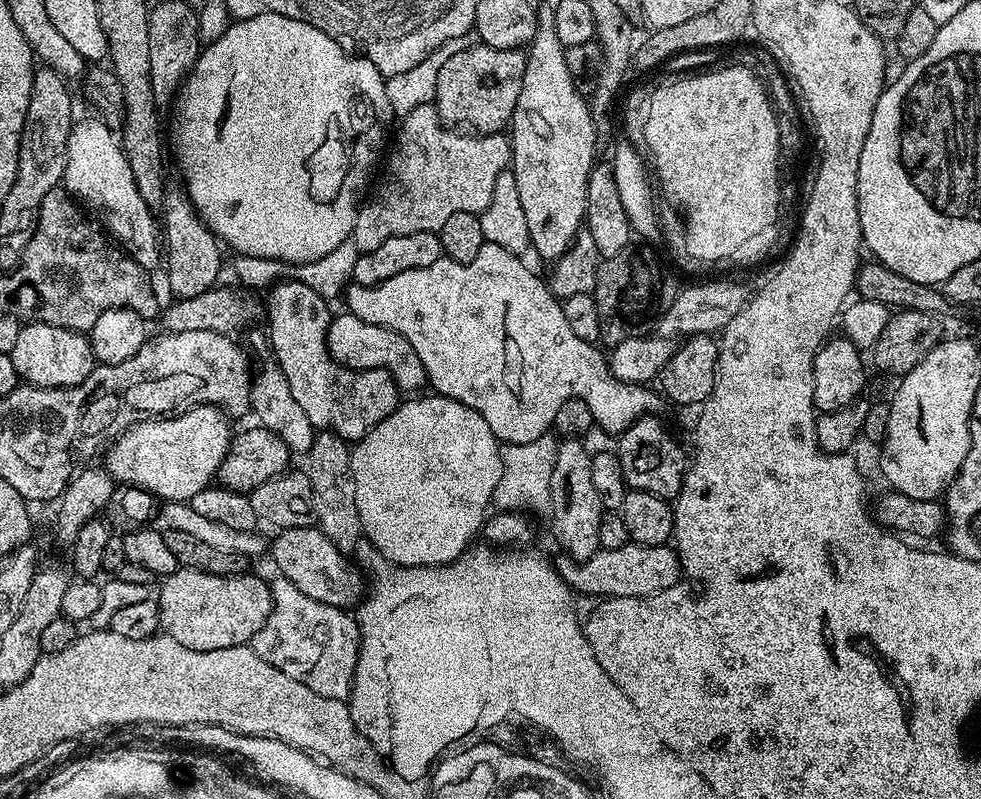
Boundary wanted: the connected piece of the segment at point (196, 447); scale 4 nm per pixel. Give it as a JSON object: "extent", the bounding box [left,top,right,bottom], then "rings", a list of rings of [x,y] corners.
{"extent":[106,404,234,502],"rings":[[[197,404],[179,414],[144,418],[125,428],[107,445],[106,467],[113,481],[151,492],[161,501],[191,502],[198,490],[217,479],[234,439],[229,417],[210,404]]]}

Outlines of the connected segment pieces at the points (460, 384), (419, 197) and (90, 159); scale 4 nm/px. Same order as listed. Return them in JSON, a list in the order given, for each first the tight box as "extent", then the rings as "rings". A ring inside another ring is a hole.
[{"extent":[342,242,661,444],"rings":[[[485,242],[482,250],[478,250],[478,254],[474,257],[474,262],[463,264],[442,258],[430,266],[422,266],[422,270],[406,270],[406,274],[394,274],[394,278],[386,278],[386,282],[382,282],[378,286],[362,286],[352,282],[348,284],[343,293],[342,300],[348,303],[345,304],[347,311],[362,318],[362,322],[374,322],[378,326],[386,326],[390,330],[402,334],[402,338],[406,338],[406,342],[410,342],[410,346],[414,346],[414,354],[418,354],[419,361],[426,368],[431,391],[437,396],[454,398],[466,406],[470,406],[470,410],[482,414],[482,418],[486,418],[486,426],[490,426],[490,430],[494,430],[497,440],[505,444],[522,444],[542,438],[555,425],[558,406],[562,406],[562,402],[566,402],[570,398],[578,398],[582,402],[586,402],[586,406],[590,406],[594,424],[611,434],[624,432],[633,422],[641,420],[643,416],[659,413],[661,397],[655,391],[652,393],[651,387],[643,384],[627,384],[614,378],[614,374],[608,368],[605,353],[600,353],[596,344],[582,342],[582,338],[578,338],[570,331],[563,303],[553,296],[547,283],[543,279],[539,280],[520,260],[523,259],[517,253],[502,250],[502,246],[494,246]]]},{"extent":[350,102,512,253],"rings":[[[432,102],[410,110],[399,123],[384,177],[376,193],[373,196],[371,193],[356,210],[350,240],[359,253],[382,246],[386,238],[415,232],[439,233],[440,228],[446,226],[446,218],[454,214],[484,212],[486,206],[490,206],[498,174],[509,167],[512,158],[507,135],[469,134],[446,126]]]},{"extent":[62,118,162,270],"rings":[[[99,118],[77,119],[70,130],[62,184],[81,205],[89,204],[100,215],[99,223],[107,229],[111,239],[134,258],[134,262],[138,262],[145,270],[152,270],[152,267],[162,260],[162,232],[158,227],[157,217],[156,220],[152,217],[155,216],[153,209],[148,208],[146,202],[142,200],[142,194],[138,194],[138,186],[134,182],[134,170],[130,170],[130,162],[126,158],[121,141],[117,137],[115,140],[112,136],[115,136],[113,129],[107,128]]]}]

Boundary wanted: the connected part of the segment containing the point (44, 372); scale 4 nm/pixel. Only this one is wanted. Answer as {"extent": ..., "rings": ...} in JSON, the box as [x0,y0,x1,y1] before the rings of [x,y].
{"extent":[10,323,94,388],"rings":[[[25,323],[10,355],[21,381],[39,388],[78,386],[92,373],[94,367],[91,339],[85,333],[53,324]]]}

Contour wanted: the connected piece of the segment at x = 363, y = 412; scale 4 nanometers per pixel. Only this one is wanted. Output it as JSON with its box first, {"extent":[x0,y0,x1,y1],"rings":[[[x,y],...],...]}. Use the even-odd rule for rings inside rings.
{"extent":[266,279,402,442],"rings":[[[281,279],[271,285],[268,294],[268,300],[266,296],[266,320],[268,316],[266,340],[270,348],[272,344],[272,352],[276,355],[273,356],[275,363],[279,364],[282,374],[286,374],[286,382],[290,382],[290,394],[294,394],[294,399],[298,402],[298,406],[302,406],[306,418],[310,418],[310,422],[318,430],[334,432],[349,442],[361,440],[370,429],[378,426],[378,422],[385,420],[402,403],[400,387],[386,370],[347,368],[329,354],[326,334],[330,319],[330,311],[328,312],[330,304],[310,286],[296,280]]]}

